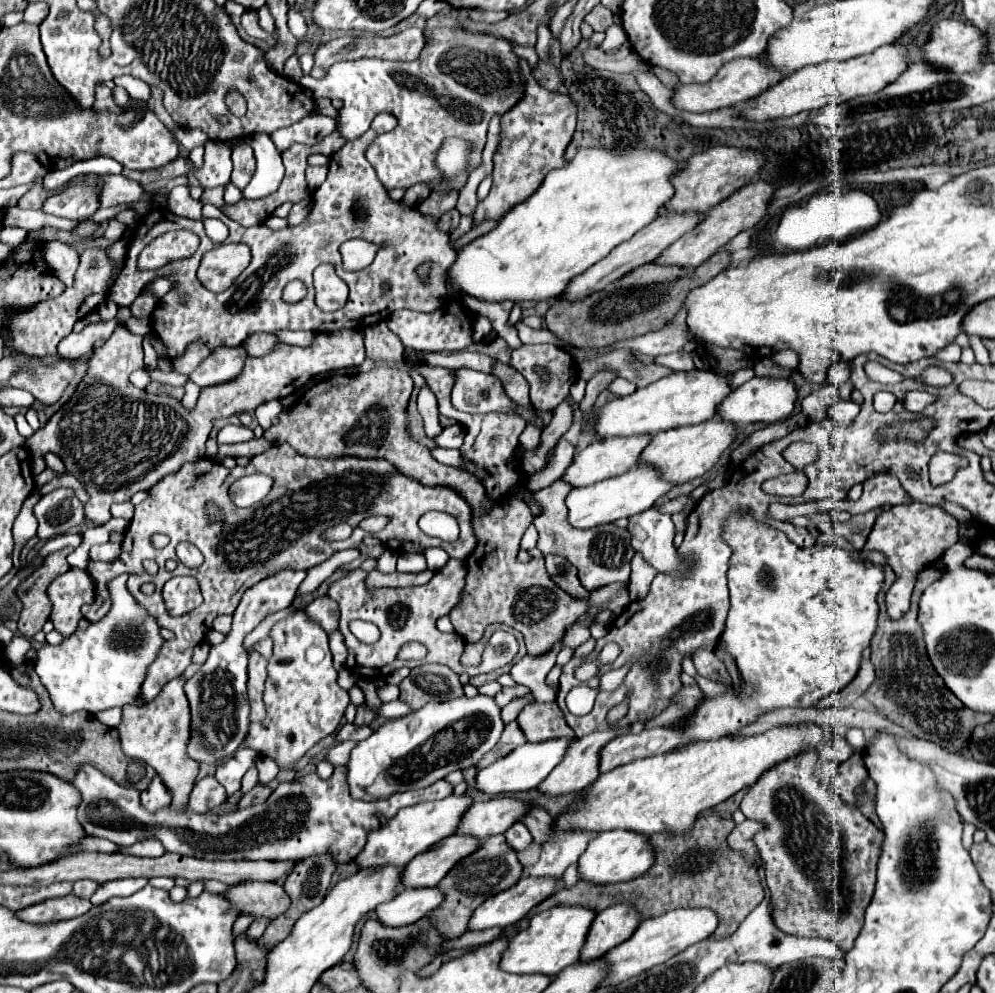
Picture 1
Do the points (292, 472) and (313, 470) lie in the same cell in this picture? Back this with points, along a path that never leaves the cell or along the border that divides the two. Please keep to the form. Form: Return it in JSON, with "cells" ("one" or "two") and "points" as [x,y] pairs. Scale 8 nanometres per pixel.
{"cells":"one","points":[[303,474]]}

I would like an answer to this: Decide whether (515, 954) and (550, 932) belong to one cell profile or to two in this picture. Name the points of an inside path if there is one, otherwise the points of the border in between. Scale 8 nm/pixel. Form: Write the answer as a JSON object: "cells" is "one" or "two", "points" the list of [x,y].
{"cells":"one","points":[[518,954]]}

